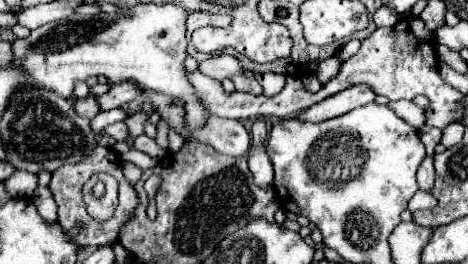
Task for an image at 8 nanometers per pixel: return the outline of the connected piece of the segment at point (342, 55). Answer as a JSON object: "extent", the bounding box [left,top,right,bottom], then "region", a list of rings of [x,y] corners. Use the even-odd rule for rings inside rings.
{"extent":[337,39,361,62],"region":[[[352,39],[340,49],[337,56],[344,62],[356,54],[360,49],[360,46],[361,42],[359,40]]]}

